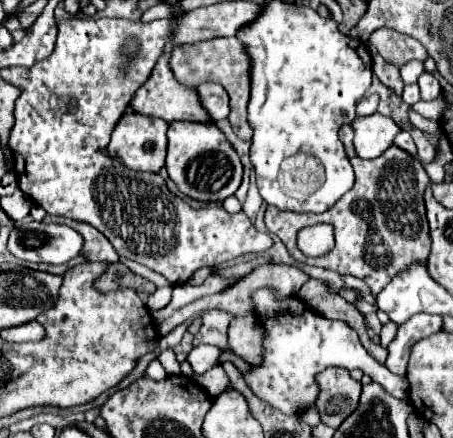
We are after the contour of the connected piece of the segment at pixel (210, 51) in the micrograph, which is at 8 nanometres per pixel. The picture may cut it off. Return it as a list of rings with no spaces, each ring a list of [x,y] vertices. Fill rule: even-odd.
[[[235,37],[211,39],[195,45],[175,47],[171,53],[171,71],[179,83],[185,87],[197,87],[199,83],[219,83],[231,99],[229,123],[239,139],[251,141],[251,127],[247,123],[247,101],[249,101],[249,57]]]

